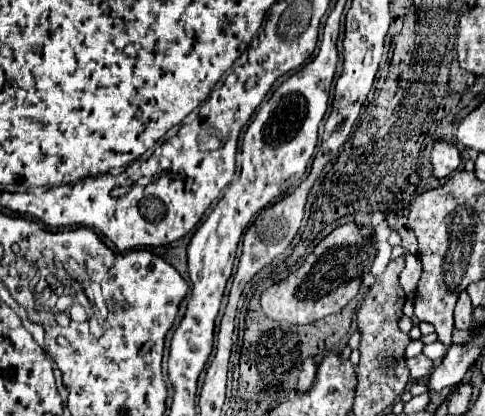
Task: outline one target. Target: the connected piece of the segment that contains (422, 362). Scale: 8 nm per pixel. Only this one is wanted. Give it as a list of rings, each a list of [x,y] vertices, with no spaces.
[[[418,354],[416,358],[410,358],[410,360],[408,360],[408,368],[410,368],[410,376],[412,376],[414,380],[418,380],[418,378],[426,378],[426,376],[432,372],[434,362],[432,362],[428,356]]]

